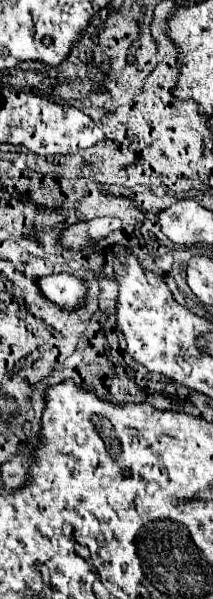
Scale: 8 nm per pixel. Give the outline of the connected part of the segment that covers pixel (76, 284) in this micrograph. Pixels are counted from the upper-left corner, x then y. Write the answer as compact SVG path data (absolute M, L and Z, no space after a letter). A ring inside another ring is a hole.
M69 273L43 277L39 287L49 301L53 301L59 307L67 307L67 309L83 303L83 297L85 297L83 281Z

